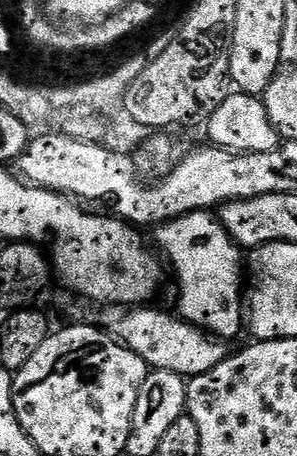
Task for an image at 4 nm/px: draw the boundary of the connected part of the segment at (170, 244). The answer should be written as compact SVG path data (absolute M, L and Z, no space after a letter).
M193 211L188 213L184 217L179 219L170 219L166 223L161 224L157 228L158 231L154 235L154 239L158 242L157 250L164 256L165 262L170 263L174 266L174 275L178 278L178 307L177 310L180 312L181 318L187 319L190 323L195 323L197 327L202 327L205 331L210 332L212 335L217 335L219 339L227 341L233 340L233 335L238 335L244 331L244 291L242 295L242 255L243 252L240 250L237 243L234 242L234 238L226 232L224 225L222 224L221 218L217 214L211 213L210 211Z

